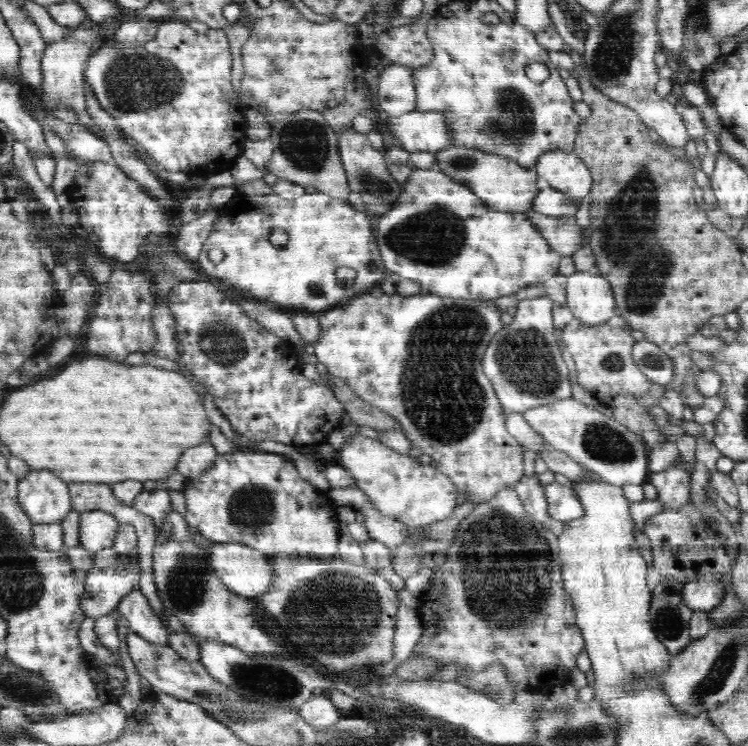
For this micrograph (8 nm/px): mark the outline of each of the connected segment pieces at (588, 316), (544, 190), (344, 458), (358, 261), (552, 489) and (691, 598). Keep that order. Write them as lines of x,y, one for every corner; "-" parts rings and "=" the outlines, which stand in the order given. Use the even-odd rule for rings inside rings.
589,272
567,276
565,306
586,326
608,322
615,314
615,298
606,277
=
542,177
537,178
538,192
532,206
536,212
546,216
562,218
574,215
580,202
552,188
=
354,434
339,451
337,464
350,471
355,486
366,493
378,512
393,516
411,529
444,520
456,508
458,491
448,476
438,472
432,464
420,464
418,458
382,445
376,438
=
262,180
245,182
235,187
237,192
231,202
218,208
218,220
210,231
206,242
196,261
206,276
212,276
220,284
230,284
234,294
274,302
278,308
317,315
327,309
338,307
346,300
370,291
375,284
381,283
388,275
388,270
381,259
379,248
376,246
372,218
367,212
356,211
347,199
334,198
323,192
304,193
294,200
284,200
275,192
270,192
268,185
-
276,228
282,228
288,233
289,241
282,249
276,249
269,241
270,233
-
212,248
220,248
224,252
224,260
218,264
208,259
208,252
-
368,264
377,266
370,271
-
338,268
353,268
356,272
354,285
345,286
338,282
336,270
=
553,482
545,486
548,514
559,526
583,515
582,503
572,488
=
706,574
696,580
685,581
682,587
682,602
696,610
709,611
717,606
726,592
721,574

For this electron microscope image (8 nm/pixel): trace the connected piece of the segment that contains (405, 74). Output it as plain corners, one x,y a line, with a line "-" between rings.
399,64
384,66
374,87
376,108
384,116
400,116
415,110
414,70

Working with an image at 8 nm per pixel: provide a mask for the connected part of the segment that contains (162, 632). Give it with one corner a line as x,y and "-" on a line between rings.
134,588
126,594
117,610
128,620
132,632
152,644
170,646
169,630
140,589

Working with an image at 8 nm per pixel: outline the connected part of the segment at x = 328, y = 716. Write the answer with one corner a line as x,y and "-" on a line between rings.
328,694
314,696
298,711
299,715
316,730
327,730
340,720
341,714
334,706

